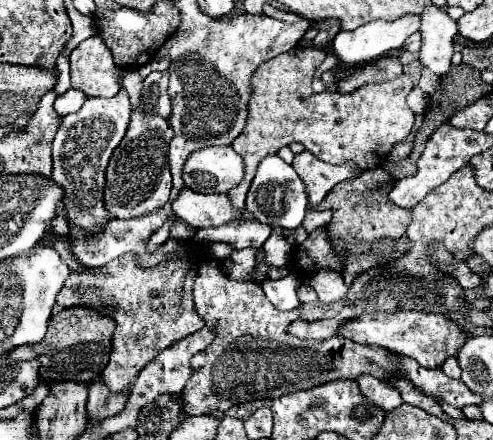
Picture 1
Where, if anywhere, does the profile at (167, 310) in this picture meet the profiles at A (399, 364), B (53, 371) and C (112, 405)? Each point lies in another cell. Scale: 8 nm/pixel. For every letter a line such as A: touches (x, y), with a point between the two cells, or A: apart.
A: touches (191, 293)
B: touches (95, 310)
C: touches (110, 389)

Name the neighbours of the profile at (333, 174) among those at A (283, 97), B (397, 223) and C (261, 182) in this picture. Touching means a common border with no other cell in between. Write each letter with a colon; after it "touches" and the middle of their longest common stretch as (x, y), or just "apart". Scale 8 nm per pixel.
A: touches (332, 163)
B: touches (332, 188)
C: touches (303, 183)

